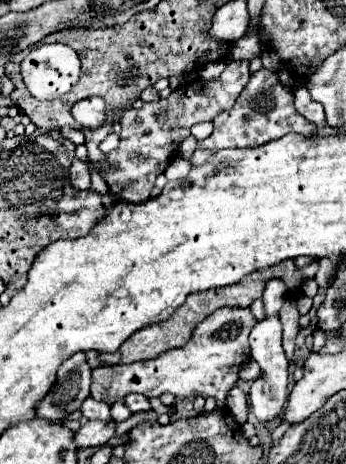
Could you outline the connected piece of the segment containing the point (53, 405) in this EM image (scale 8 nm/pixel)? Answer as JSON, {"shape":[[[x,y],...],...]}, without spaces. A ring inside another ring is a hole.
{"shape":[[[77,352],[59,366],[57,382],[37,404],[35,414],[51,422],[63,422],[71,412],[81,408],[81,402],[89,396],[89,384],[91,368],[85,354]]]}

